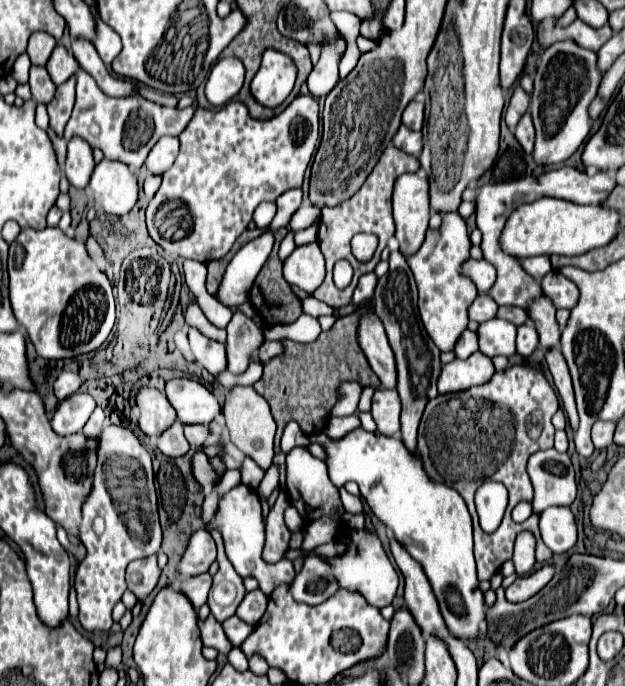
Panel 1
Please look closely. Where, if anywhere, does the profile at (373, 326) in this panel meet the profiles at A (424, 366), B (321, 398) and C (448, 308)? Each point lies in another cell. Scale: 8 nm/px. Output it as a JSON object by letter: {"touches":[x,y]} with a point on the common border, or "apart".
{"A":{"touches":[389,345]},"B":{"touches":[363,350]},"C":"apart"}

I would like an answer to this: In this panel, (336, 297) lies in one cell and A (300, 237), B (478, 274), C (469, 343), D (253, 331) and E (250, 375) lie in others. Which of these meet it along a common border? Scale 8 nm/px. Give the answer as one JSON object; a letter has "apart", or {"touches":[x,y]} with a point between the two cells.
{"A":{"touches":[316,233]},"B":"apart","C":"apart","D":"apart","E":"apart"}

